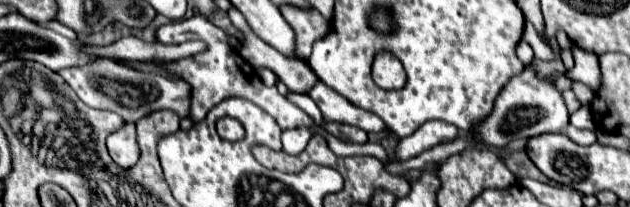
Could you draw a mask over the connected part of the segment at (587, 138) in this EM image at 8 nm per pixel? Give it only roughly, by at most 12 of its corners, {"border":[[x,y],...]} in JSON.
{"border":[[569,125],[567,133],[579,145],[597,141],[595,131],[579,131]]}

